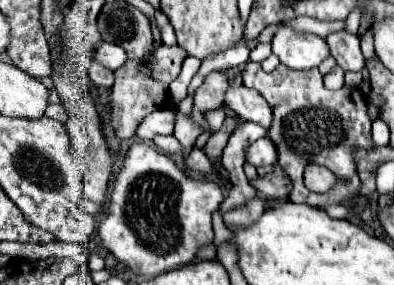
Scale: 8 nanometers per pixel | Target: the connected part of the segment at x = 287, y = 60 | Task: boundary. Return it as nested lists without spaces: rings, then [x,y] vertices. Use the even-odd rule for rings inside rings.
[[[281,27],[275,33],[271,41],[271,51],[285,67],[297,71],[319,67],[329,57],[329,47],[325,39],[313,33],[297,33],[287,27]]]

